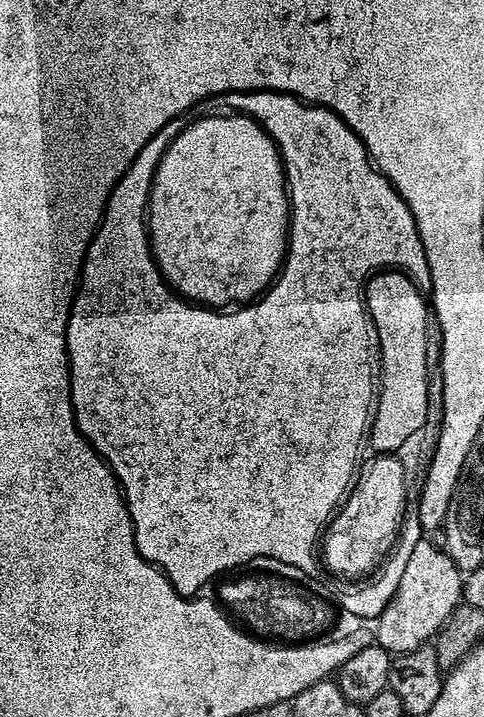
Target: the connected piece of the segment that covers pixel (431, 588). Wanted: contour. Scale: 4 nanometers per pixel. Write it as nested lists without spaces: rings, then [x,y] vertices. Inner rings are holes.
[[[423,538],[410,550],[410,559],[406,561],[406,570],[402,570],[402,578],[396,587],[396,593],[388,599],[388,605],[385,606],[378,617],[380,625],[374,628],[374,640],[381,648],[384,648],[389,654],[399,654],[409,652],[415,648],[423,648],[435,637],[450,614],[456,609],[457,604],[462,600],[462,573],[456,564],[448,556],[443,547],[431,544],[431,539]]]

